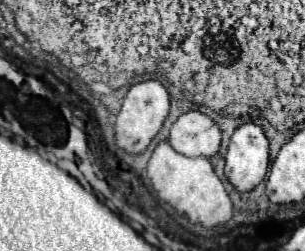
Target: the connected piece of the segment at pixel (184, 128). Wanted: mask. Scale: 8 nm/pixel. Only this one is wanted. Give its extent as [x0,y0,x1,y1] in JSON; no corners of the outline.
[169,109,221,157]

